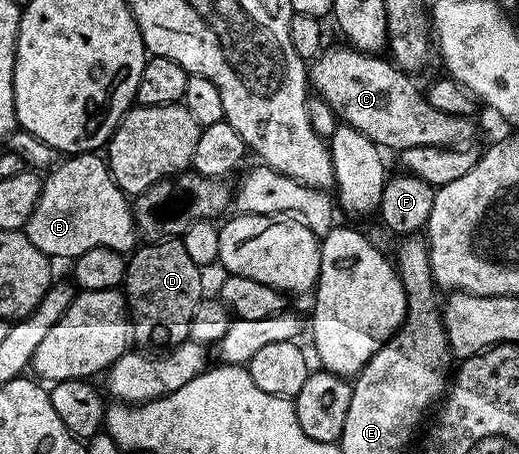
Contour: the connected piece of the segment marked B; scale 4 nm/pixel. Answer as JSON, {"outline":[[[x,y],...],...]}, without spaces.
{"outline":[[[95,152],[72,155],[60,161],[42,181],[40,198],[29,217],[25,238],[46,257],[75,260],[95,247],[105,246],[122,254],[136,247],[136,226],[128,195],[110,176],[106,159],[99,157]]]}

